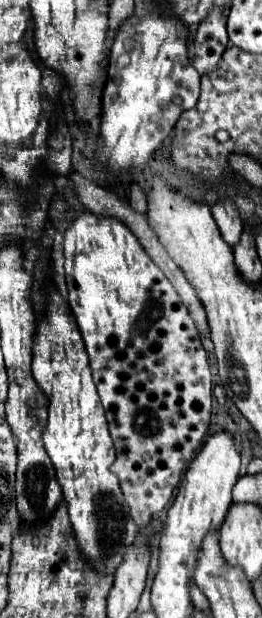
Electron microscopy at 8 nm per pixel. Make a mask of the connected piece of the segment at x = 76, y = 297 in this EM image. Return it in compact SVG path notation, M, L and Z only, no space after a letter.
M81 212L71 220L63 234L63 250L69 290L67 302L85 340L93 380L117 450L111 472L119 478L133 522L139 528L145 528L145 524L169 504L185 468L205 442L213 396L209 360L197 328L171 282L151 262L125 224L109 216Z

